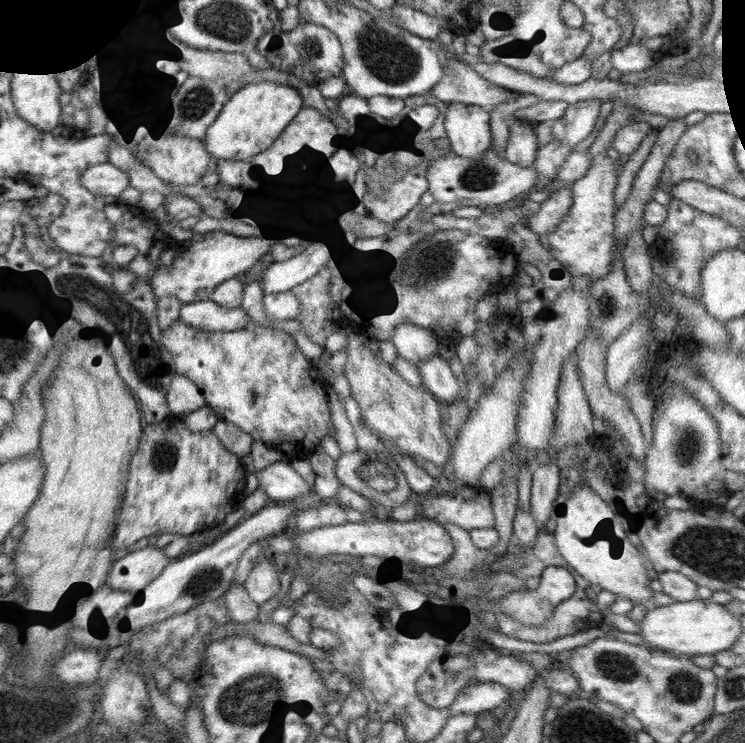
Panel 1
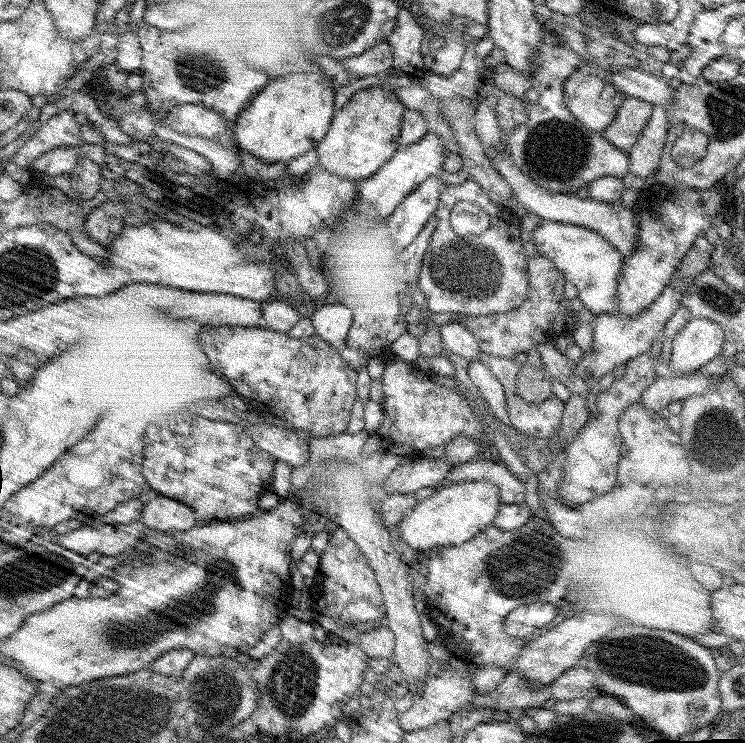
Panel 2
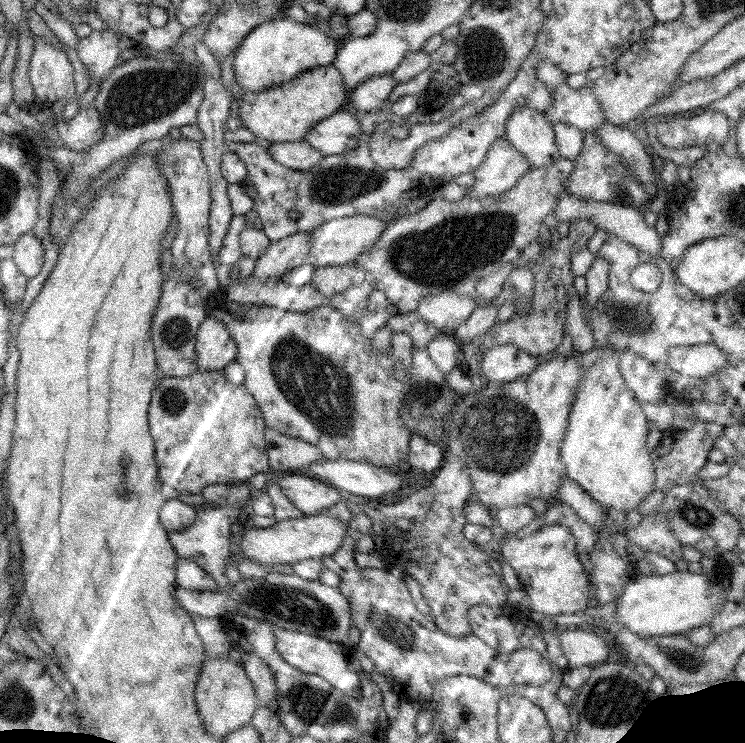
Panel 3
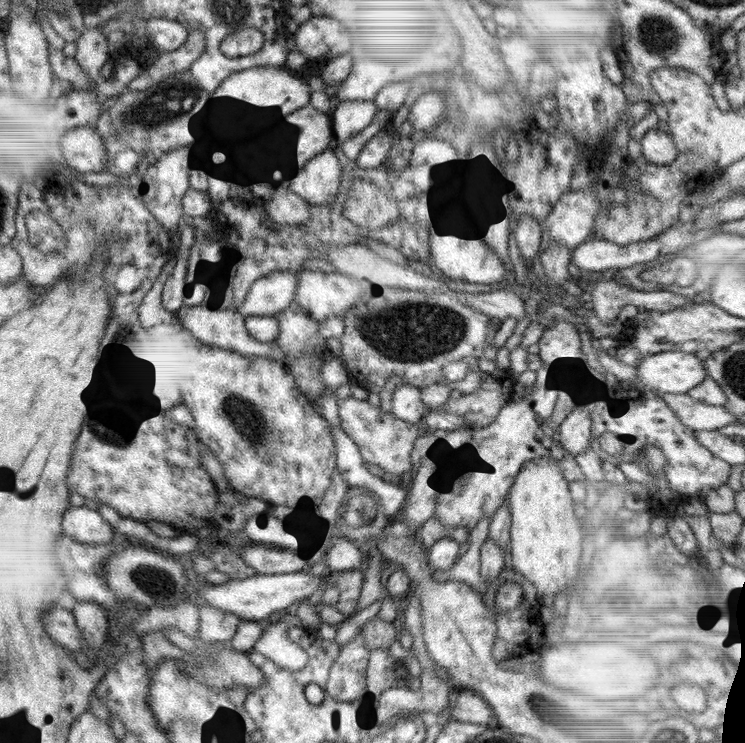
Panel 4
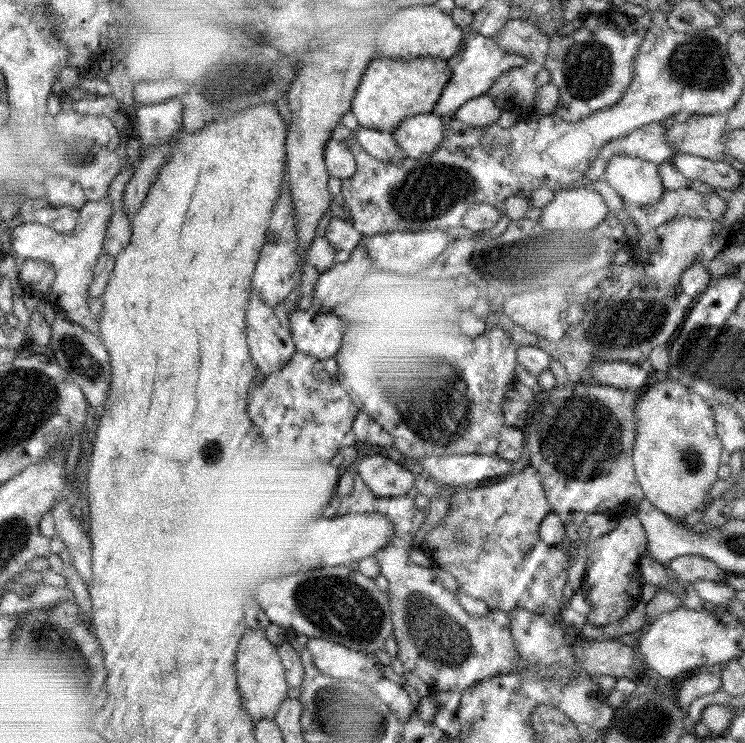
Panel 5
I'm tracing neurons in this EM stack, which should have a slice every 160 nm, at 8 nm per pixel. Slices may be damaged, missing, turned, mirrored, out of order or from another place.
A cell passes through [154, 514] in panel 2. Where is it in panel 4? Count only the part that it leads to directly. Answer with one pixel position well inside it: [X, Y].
[85, 525]

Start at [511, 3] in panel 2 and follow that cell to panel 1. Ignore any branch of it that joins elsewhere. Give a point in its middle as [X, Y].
[467, 125]

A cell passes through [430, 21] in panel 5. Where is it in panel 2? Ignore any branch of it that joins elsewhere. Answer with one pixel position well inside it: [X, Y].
[290, 115]

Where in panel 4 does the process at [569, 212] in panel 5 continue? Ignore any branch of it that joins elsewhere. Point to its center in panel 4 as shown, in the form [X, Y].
[458, 250]

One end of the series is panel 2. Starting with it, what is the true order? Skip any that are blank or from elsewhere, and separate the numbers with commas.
2, 1, 4, 3, 5

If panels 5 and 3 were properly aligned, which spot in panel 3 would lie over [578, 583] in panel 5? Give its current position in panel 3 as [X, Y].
[525, 578]

